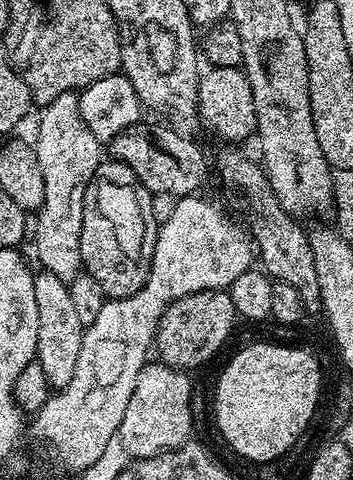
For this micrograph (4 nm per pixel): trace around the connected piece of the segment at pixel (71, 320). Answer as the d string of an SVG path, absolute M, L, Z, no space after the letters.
M41 269L33 276L35 301L39 305L39 333L37 334L37 354L35 362L43 365L50 388L66 387L75 373L79 361L79 345L83 345L85 328L81 326L75 304L71 301L69 285L55 273Z

